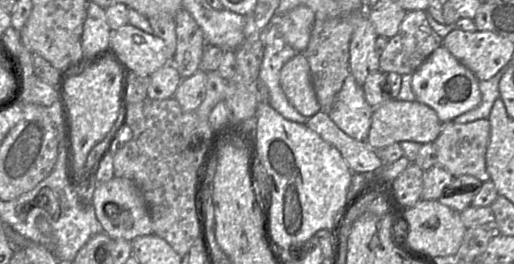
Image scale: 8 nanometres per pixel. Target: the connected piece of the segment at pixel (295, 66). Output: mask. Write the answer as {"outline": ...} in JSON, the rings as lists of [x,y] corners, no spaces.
{"outline":[[[299,53],[280,71],[280,86],[291,105],[307,117],[321,111],[310,76],[308,59]]]}

